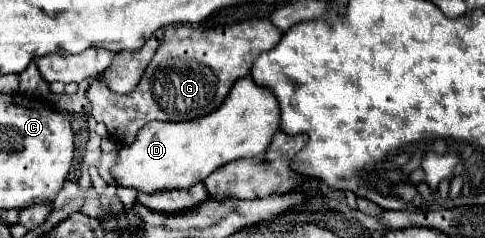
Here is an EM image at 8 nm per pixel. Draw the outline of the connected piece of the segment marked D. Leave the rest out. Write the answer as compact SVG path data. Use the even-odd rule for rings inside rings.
M246 75L232 85L226 101L212 113L192 121L152 121L142 127L136 141L132 145L124 145L118 151L112 173L120 185L128 185L148 193L158 189L190 187L234 159L258 157L266 153L278 129L278 99L270 89L260 87L250 75Z

